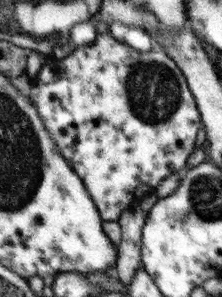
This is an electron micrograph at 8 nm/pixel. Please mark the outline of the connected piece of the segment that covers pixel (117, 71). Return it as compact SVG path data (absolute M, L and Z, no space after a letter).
M109 32L98 33L90 45L76 46L68 57L59 59L58 66L42 65L34 82L29 98L38 107L58 150L86 179L94 203L102 207L104 222L118 221L132 197L144 197L172 174L181 175L195 150L201 115L181 69L162 50L142 53Z

